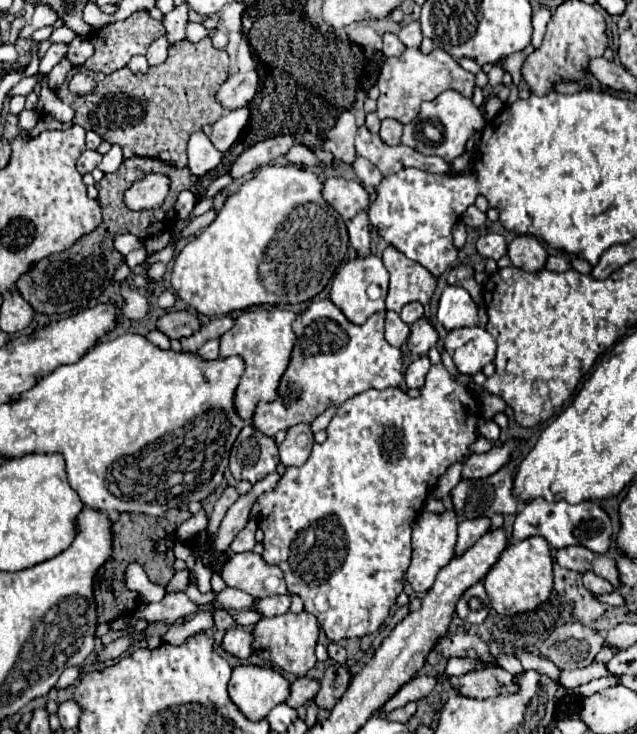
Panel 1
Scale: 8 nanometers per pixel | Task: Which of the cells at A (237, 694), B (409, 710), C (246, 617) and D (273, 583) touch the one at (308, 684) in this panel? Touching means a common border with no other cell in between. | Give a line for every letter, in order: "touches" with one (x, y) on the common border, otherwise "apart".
A: touches (289, 693)
B: apart
C: apart
D: apart

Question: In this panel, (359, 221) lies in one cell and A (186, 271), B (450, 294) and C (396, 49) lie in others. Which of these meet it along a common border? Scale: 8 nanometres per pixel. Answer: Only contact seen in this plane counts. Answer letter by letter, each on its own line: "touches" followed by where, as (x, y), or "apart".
A: touches (348, 234)
B: apart
C: apart

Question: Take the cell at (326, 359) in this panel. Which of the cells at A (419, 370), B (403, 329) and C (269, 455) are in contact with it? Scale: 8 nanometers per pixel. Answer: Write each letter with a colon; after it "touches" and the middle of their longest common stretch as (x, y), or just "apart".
A: touches (403, 376)
B: touches (385, 336)
C: touches (259, 430)

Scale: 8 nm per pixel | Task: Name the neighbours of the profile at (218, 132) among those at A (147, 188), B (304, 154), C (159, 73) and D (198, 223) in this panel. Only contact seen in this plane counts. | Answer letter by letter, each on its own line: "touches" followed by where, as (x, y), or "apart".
A: apart
B: apart
C: touches (218, 119)
D: apart

